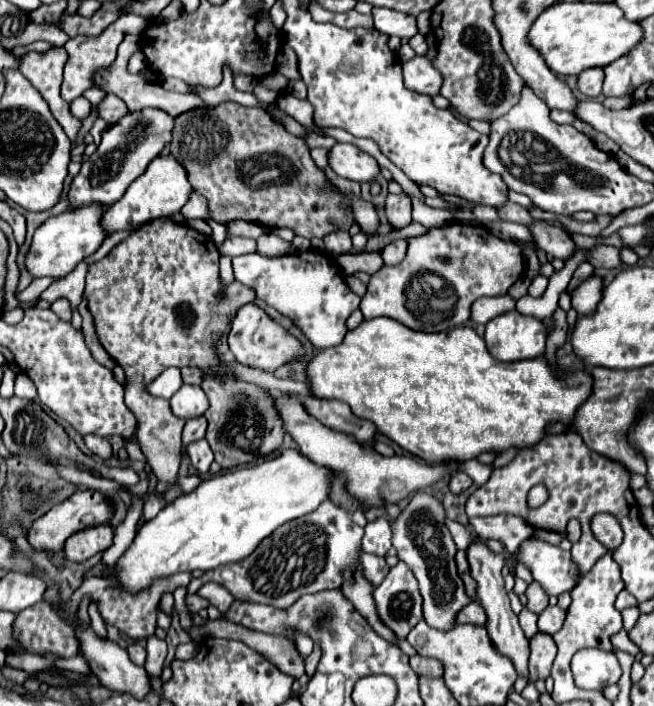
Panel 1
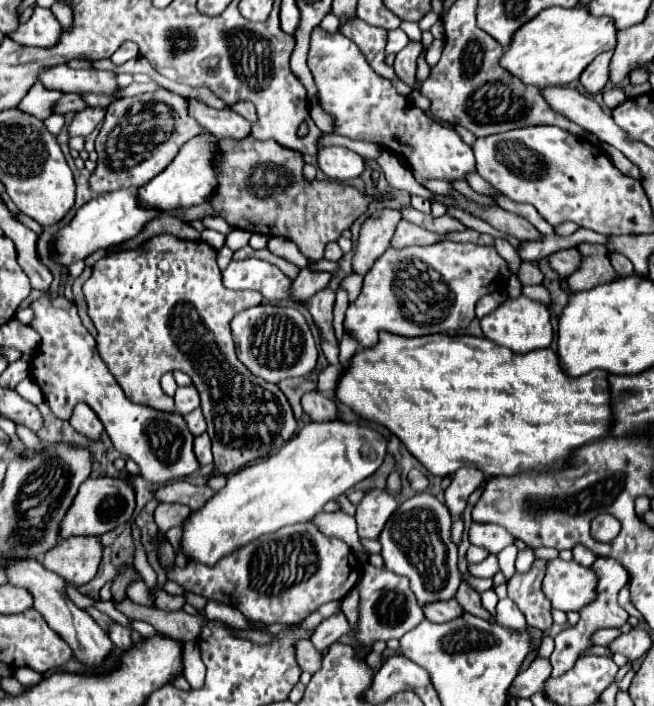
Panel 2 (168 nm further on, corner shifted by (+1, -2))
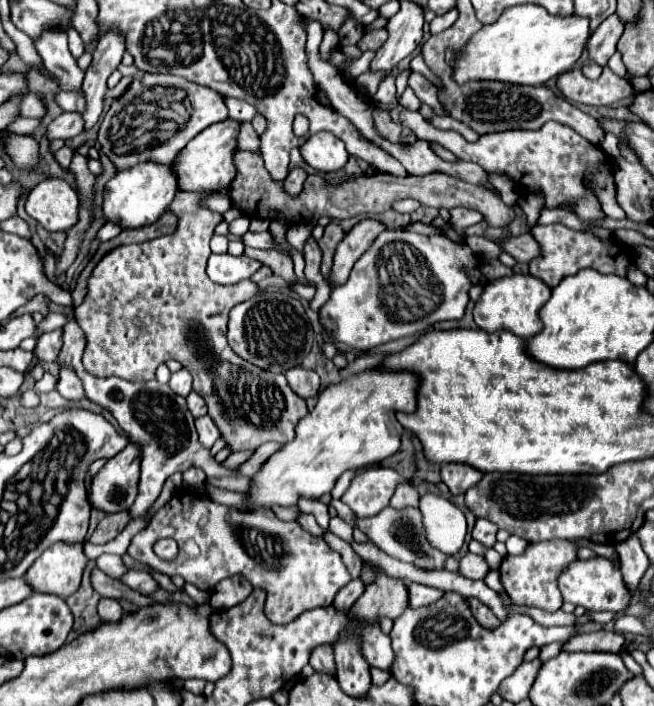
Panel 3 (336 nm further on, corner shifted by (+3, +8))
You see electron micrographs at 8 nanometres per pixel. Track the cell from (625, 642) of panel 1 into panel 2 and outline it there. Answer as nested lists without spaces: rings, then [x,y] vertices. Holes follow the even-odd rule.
[[[602,628],[602,630],[594,632],[594,644],[608,646],[608,644],[610,644],[610,642],[614,642],[614,640],[616,640],[620,634],[622,634],[622,632],[620,632],[620,630],[616,630],[616,628],[610,628],[610,630]]]

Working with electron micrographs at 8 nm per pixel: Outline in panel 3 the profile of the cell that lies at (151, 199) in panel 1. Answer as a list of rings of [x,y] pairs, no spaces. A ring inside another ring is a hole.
[[[224,120],[220,124],[208,126],[200,136],[192,138],[184,152],[176,158],[176,174],[180,178],[180,190],[186,192],[218,192],[222,188],[228,188],[230,182],[236,176],[234,166],[234,154],[238,150],[238,132],[240,122],[236,120]]]

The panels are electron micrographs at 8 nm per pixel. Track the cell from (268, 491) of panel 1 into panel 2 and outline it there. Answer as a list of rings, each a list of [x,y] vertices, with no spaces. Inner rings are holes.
[[[350,422],[306,424],[298,436],[286,442],[274,456],[230,474],[224,488],[220,488],[200,510],[190,512],[182,520],[178,552],[184,554],[186,560],[214,566],[220,558],[264,534],[288,524],[312,520],[322,512],[326,502],[336,500],[380,468],[386,444],[386,438],[368,426]]]

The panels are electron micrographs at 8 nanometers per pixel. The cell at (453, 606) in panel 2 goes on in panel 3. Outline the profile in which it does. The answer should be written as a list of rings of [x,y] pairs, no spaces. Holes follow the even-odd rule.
[[[406,582],[406,588],[408,588],[408,606],[410,606],[410,608],[428,606],[428,604],[436,602],[436,600],[442,596],[442,590],[430,588],[430,586],[424,586],[424,584]]]

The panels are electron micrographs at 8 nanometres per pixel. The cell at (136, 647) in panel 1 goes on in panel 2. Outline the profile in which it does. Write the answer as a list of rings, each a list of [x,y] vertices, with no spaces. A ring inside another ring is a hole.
[[[112,624],[112,628],[110,628],[110,640],[116,642],[116,646],[118,646],[122,652],[128,650],[130,646],[134,646],[134,642],[132,642],[132,638],[130,638],[130,630],[124,628],[124,626],[120,626],[120,624]]]

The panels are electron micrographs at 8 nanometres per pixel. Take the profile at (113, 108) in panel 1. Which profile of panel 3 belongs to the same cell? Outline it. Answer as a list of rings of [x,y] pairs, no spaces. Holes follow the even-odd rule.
[[[64,112],[56,120],[52,120],[46,128],[48,140],[70,140],[82,132],[84,124],[80,124],[80,112]]]

